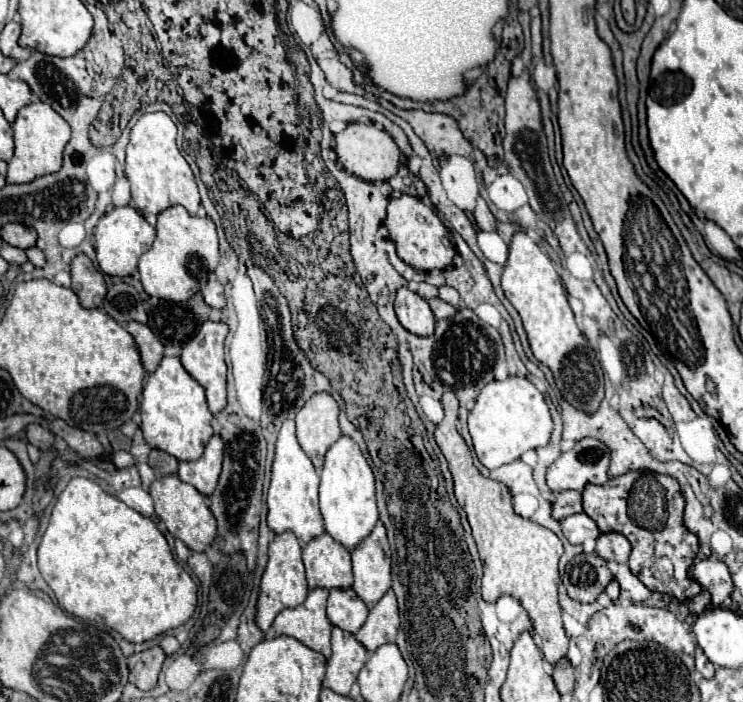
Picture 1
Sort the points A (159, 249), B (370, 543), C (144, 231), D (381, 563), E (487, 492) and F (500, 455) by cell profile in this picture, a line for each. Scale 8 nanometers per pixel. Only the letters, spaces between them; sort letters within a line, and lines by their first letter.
A
B D
C
E
F

